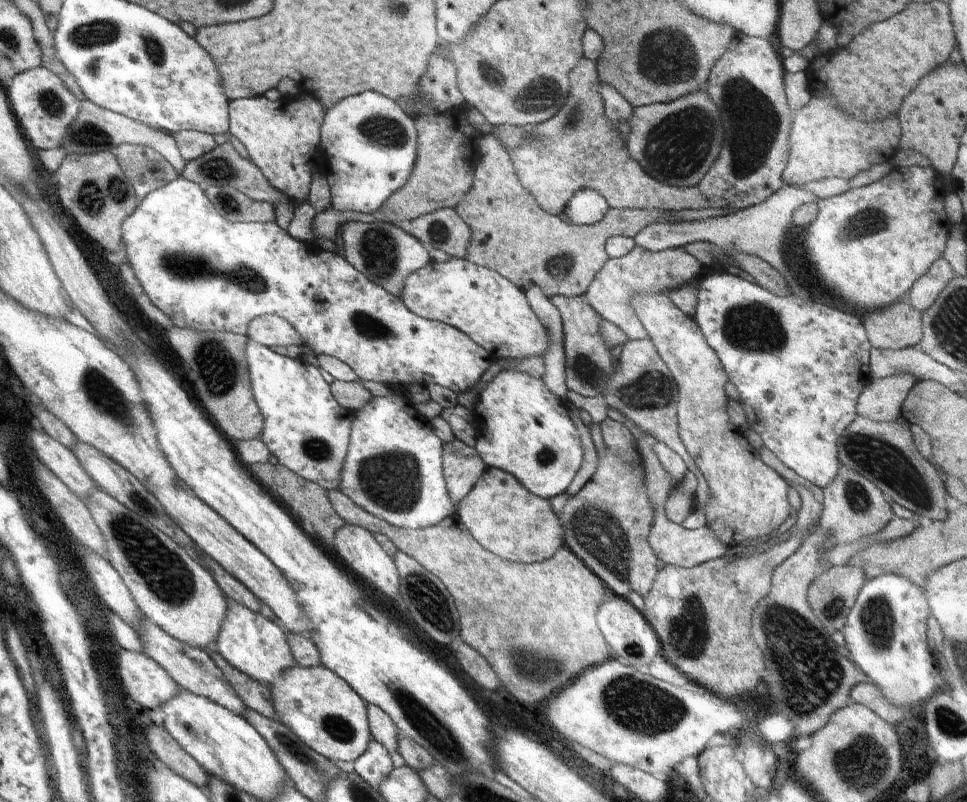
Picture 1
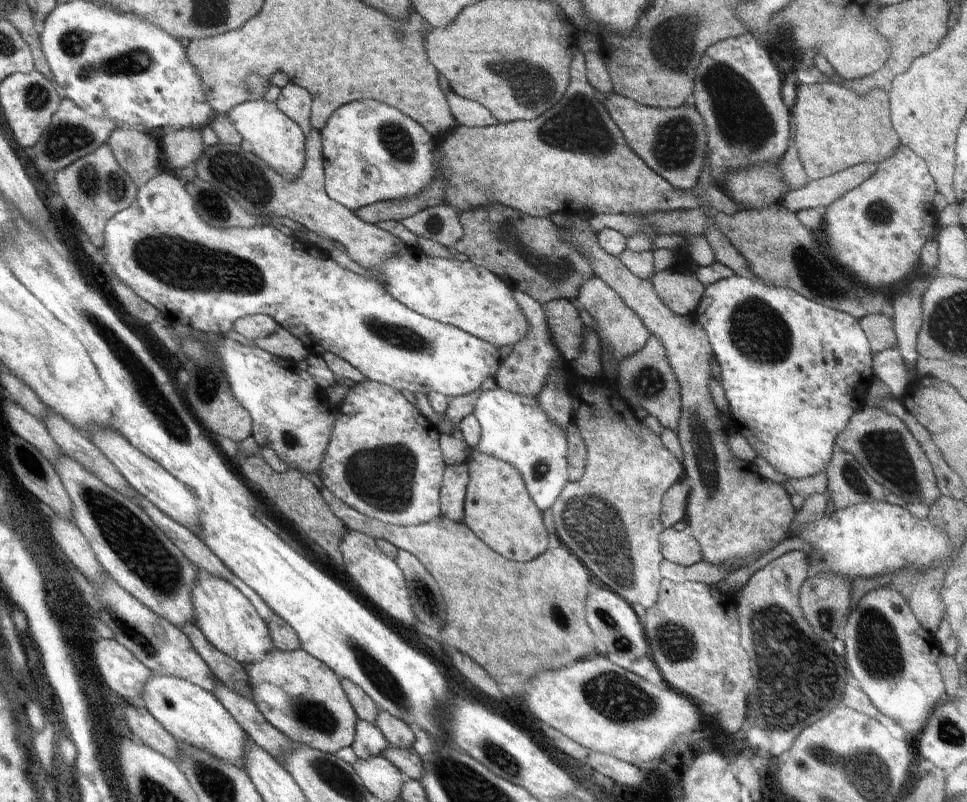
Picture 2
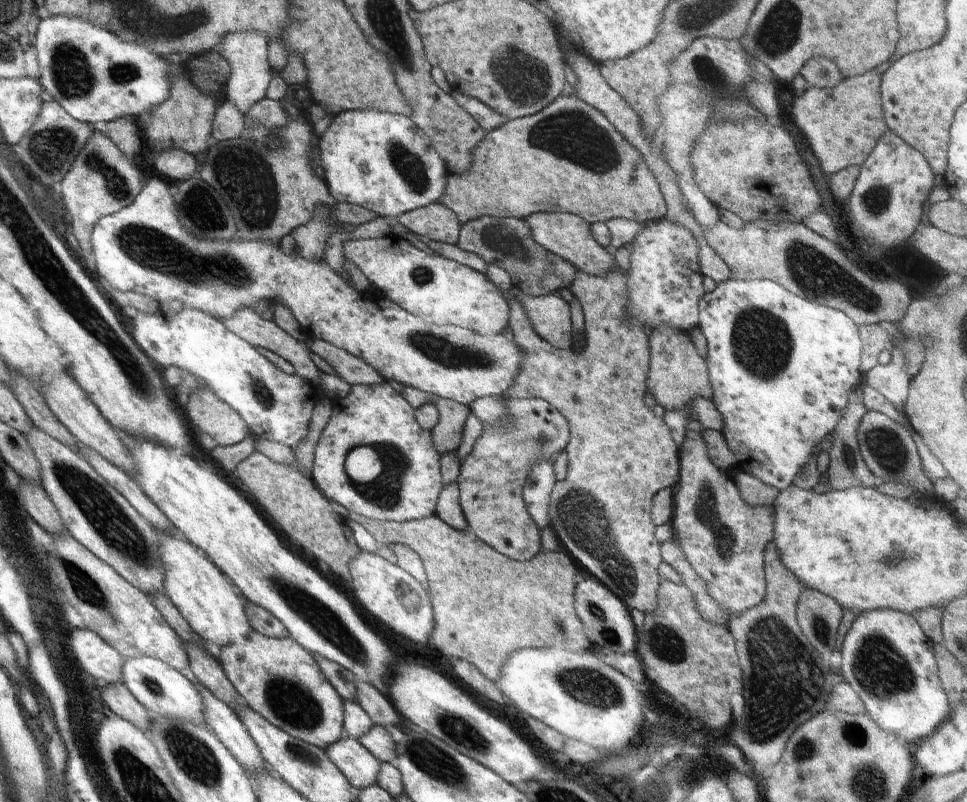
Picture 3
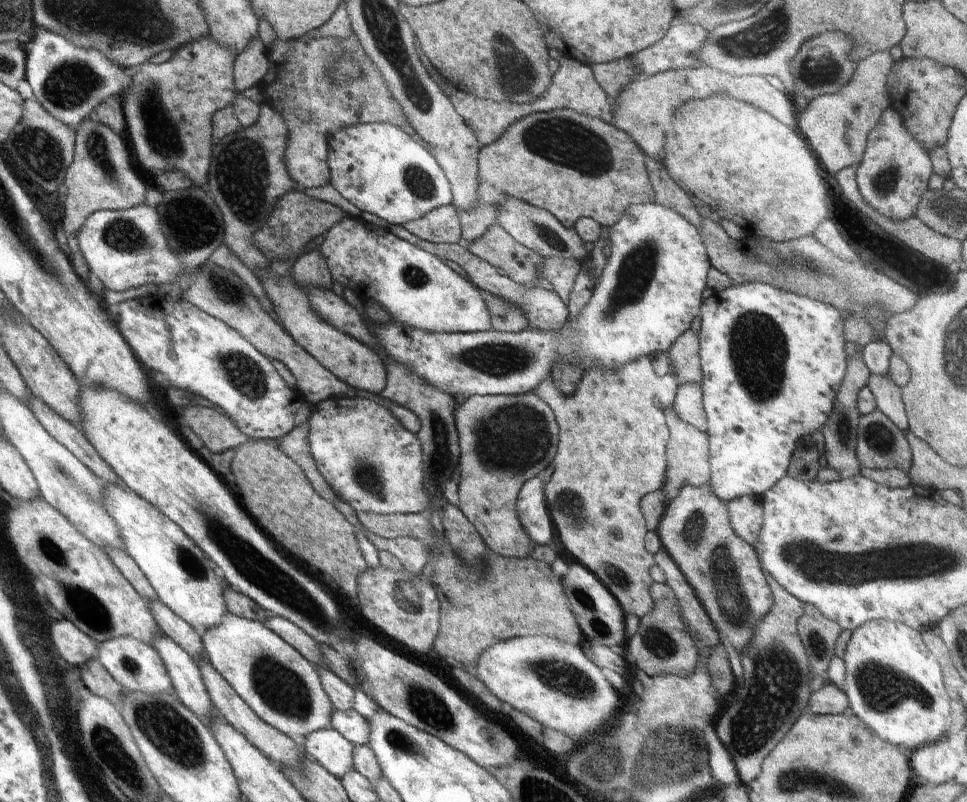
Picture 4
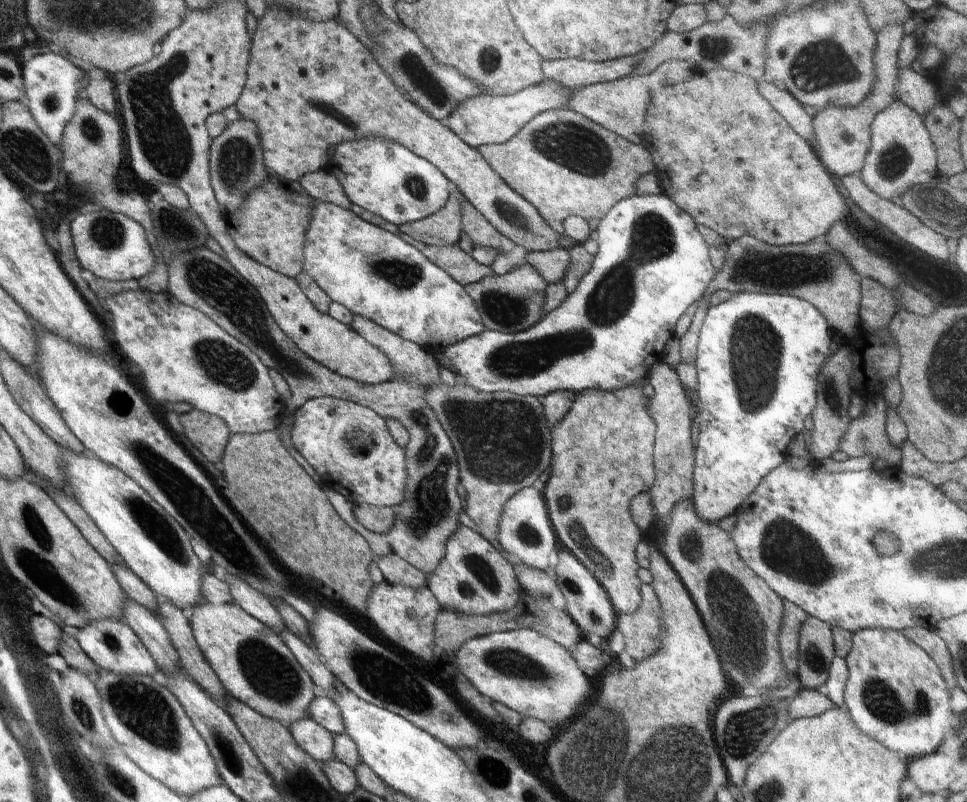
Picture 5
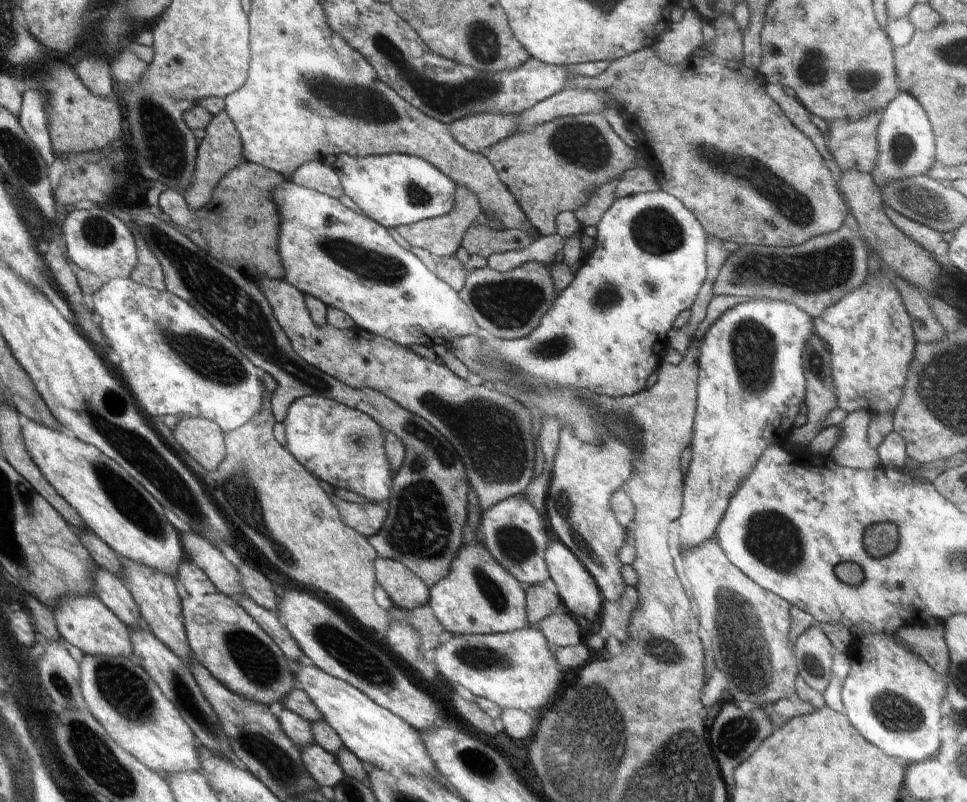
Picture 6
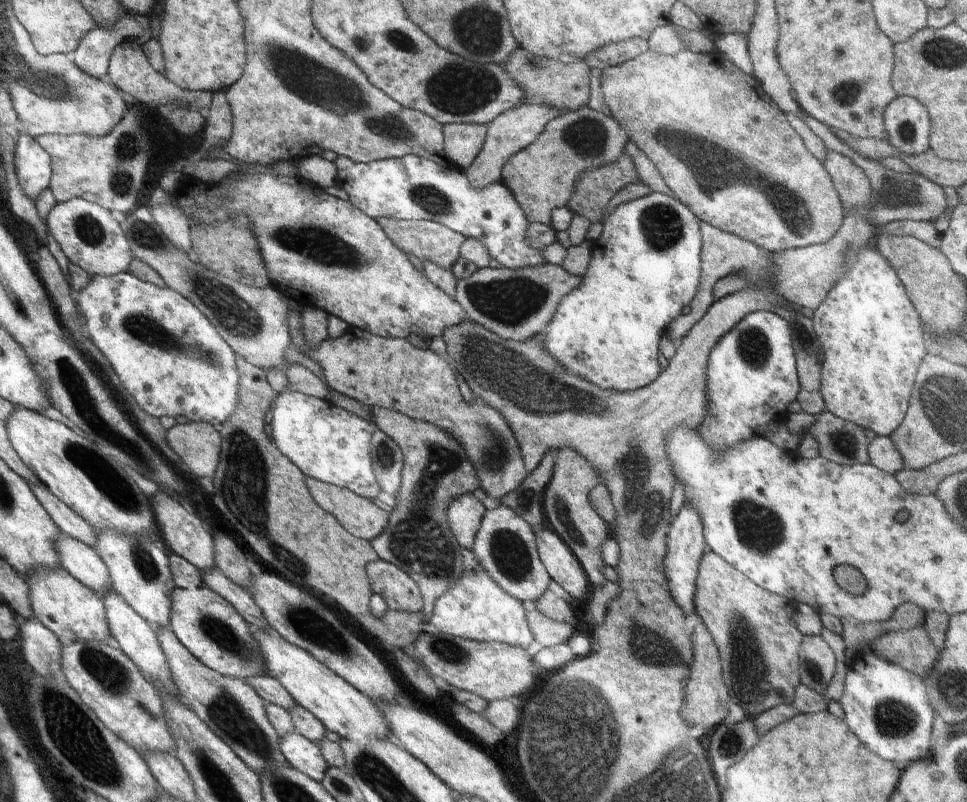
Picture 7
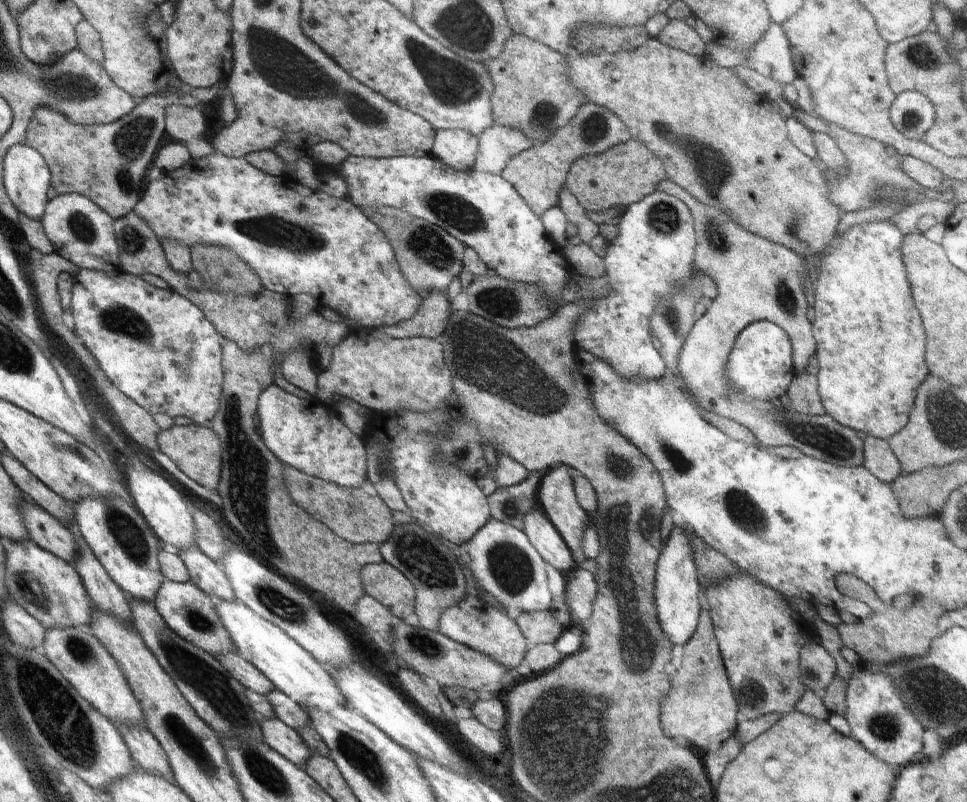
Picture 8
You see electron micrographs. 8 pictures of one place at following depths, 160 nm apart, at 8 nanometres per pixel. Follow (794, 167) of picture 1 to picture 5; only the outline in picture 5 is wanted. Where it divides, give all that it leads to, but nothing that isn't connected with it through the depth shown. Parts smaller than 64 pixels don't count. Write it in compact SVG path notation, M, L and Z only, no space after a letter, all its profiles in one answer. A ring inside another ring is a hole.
M900 23L886 25L878 32L873 54L875 82L872 83L870 92L860 104L853 107L831 105L819 111L816 110L812 115L815 141L811 146L829 173L841 177L859 173L864 168L865 158L871 145L873 122L879 113L895 101L893 94L899 77L897 54L903 37L903 29Z

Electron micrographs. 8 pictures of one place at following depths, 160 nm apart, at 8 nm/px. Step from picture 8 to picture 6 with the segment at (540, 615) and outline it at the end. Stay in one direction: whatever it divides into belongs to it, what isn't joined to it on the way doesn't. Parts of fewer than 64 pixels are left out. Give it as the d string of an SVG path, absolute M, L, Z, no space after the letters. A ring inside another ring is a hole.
M552 613L536 625L550 646L569 647L584 642L579 623L570 613Z

